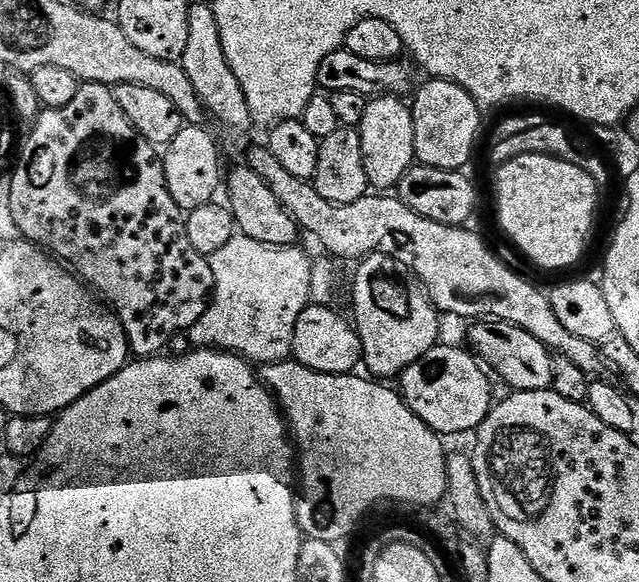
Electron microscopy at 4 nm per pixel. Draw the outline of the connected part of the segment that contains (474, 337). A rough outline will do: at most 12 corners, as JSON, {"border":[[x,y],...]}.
{"border":[[470,326],[473,353],[511,391],[551,389],[551,351],[519,326]]}

